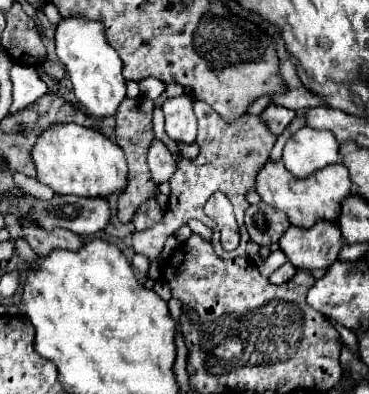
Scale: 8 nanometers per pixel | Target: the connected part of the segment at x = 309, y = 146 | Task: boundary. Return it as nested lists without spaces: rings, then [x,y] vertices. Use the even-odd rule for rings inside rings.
[[[298,129],[284,145],[282,163],[298,177],[306,179],[318,169],[338,161],[338,143],[332,133],[316,129]]]

